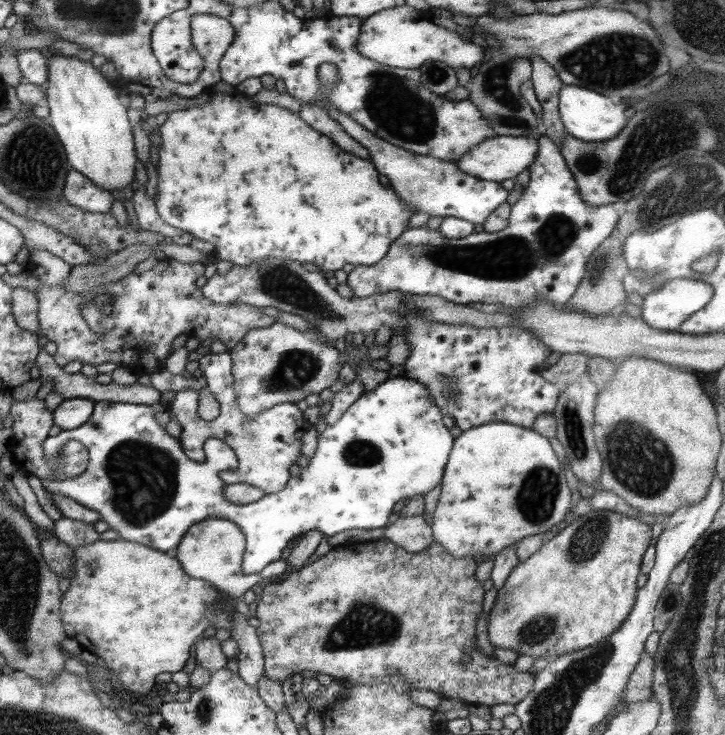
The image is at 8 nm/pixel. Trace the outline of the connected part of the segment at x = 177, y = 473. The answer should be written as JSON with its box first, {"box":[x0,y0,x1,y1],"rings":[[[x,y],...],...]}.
{"box":[41,376,455,575],"rings":[[[404,376],[386,379],[370,393],[365,393],[351,404],[339,417],[338,422],[328,424],[319,434],[318,448],[308,467],[302,468],[299,476],[288,481],[284,491],[265,495],[246,505],[236,505],[224,497],[226,484],[216,470],[204,462],[194,461],[182,452],[180,444],[166,434],[166,430],[154,420],[152,407],[144,404],[128,404],[95,401],[90,418],[72,430],[48,435],[43,442],[45,460],[53,469],[58,466],[58,452],[70,439],[79,440],[89,450],[86,471],[66,480],[41,480],[44,489],[76,500],[82,506],[102,515],[110,530],[116,530],[120,539],[136,542],[148,548],[168,552],[179,547],[190,528],[207,519],[230,520],[239,526],[247,538],[243,557],[243,572],[248,575],[262,572],[269,564],[281,560],[288,543],[303,532],[319,530],[326,538],[342,534],[352,528],[372,530],[386,528],[393,514],[392,509],[400,500],[424,497],[443,483],[450,448],[455,442],[450,430],[442,424],[438,404],[431,393],[419,381]]]}

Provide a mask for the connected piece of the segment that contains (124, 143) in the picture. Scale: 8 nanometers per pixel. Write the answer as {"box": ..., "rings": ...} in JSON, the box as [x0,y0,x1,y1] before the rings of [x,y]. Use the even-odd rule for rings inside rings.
{"box":[45,53,136,191],"rings":[[[54,53],[48,59],[50,83],[45,90],[52,129],[59,134],[67,149],[72,168],[106,191],[122,190],[134,182],[136,150],[133,126],[128,122],[126,108],[120,104],[118,94],[106,82],[94,65],[75,57]]]}

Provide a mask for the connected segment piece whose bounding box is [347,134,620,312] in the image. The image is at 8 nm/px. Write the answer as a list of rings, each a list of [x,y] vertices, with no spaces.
[[[544,134],[538,140],[539,154],[537,159],[533,162],[530,168],[530,181],[528,187],[520,199],[511,206],[511,216],[509,225],[503,231],[495,233],[488,232],[474,232],[465,236],[464,238],[457,238],[450,240],[445,237],[439,229],[428,229],[426,225],[417,228],[408,228],[391,244],[391,250],[387,252],[387,256],[380,260],[374,266],[355,266],[354,270],[347,275],[347,285],[350,286],[354,297],[364,298],[367,296],[375,295],[376,293],[386,292],[389,290],[402,291],[403,293],[411,293],[416,295],[434,295],[441,296],[450,302],[456,304],[469,305],[470,302],[481,302],[482,304],[496,304],[499,306],[500,311],[512,312],[516,308],[527,308],[529,304],[535,302],[542,302],[547,300],[553,302],[555,306],[563,306],[568,302],[568,299],[574,298],[574,294],[579,290],[580,284],[588,271],[588,262],[592,255],[595,254],[597,248],[607,240],[607,238],[615,230],[620,216],[614,209],[612,204],[602,204],[602,206],[589,205],[585,203],[581,197],[578,181],[575,175],[572,174],[570,166],[567,164],[566,158],[563,156],[562,148],[552,141],[552,138],[546,137]]]

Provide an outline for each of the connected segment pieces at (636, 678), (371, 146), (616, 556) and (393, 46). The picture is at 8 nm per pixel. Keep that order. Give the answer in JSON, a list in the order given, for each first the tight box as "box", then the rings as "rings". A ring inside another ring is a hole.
[{"box":[625,649,655,704],"rings":[[[645,649],[645,654],[641,657],[641,662],[631,675],[630,682],[627,683],[625,691],[625,704],[644,702],[652,696],[653,668],[655,657]]]},{"box":[308,63,509,225],"rings":[[[330,63],[323,64],[319,68],[319,74],[319,84],[321,84],[319,90],[323,93],[308,103],[323,108],[328,116],[341,124],[354,140],[372,152],[372,160],[374,160],[376,168],[380,168],[378,172],[388,177],[390,187],[394,192],[398,192],[399,199],[403,200],[403,203],[407,204],[413,212],[424,212],[428,216],[456,217],[475,225],[486,222],[490,214],[501,204],[507,202],[509,192],[502,187],[501,183],[480,180],[462,172],[455,163],[398,148],[365,130],[361,124],[344,114],[329,101],[327,92],[335,86],[335,82],[339,78],[336,74],[336,66]]]},{"box":[488,509,652,663],"rings":[[[592,509],[584,516],[578,515],[578,518],[572,524],[561,530],[552,540],[546,542],[531,558],[518,563],[510,573],[508,580],[497,590],[495,605],[490,612],[490,618],[488,618],[490,644],[497,650],[508,648],[508,650],[515,650],[519,655],[532,656],[534,659],[546,658],[551,663],[559,656],[583,650],[583,648],[587,649],[589,646],[595,646],[595,644],[609,638],[622,627],[624,621],[630,617],[632,608],[635,608],[637,602],[636,590],[638,590],[636,578],[642,571],[643,557],[646,555],[647,549],[651,547],[650,540],[652,540],[652,530],[650,530],[648,524],[640,522],[638,516],[630,517],[605,509]]]},{"box":[357,6,487,70],"rings":[[[396,6],[369,16],[362,22],[357,49],[360,55],[393,68],[416,70],[428,60],[446,62],[452,69],[469,70],[487,57],[480,45],[474,44],[456,32],[423,20],[421,12],[410,6]]]}]

